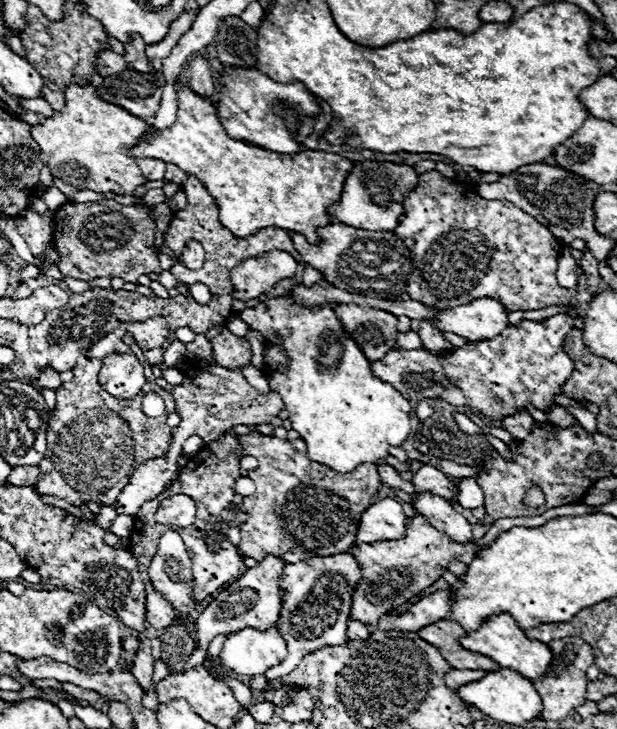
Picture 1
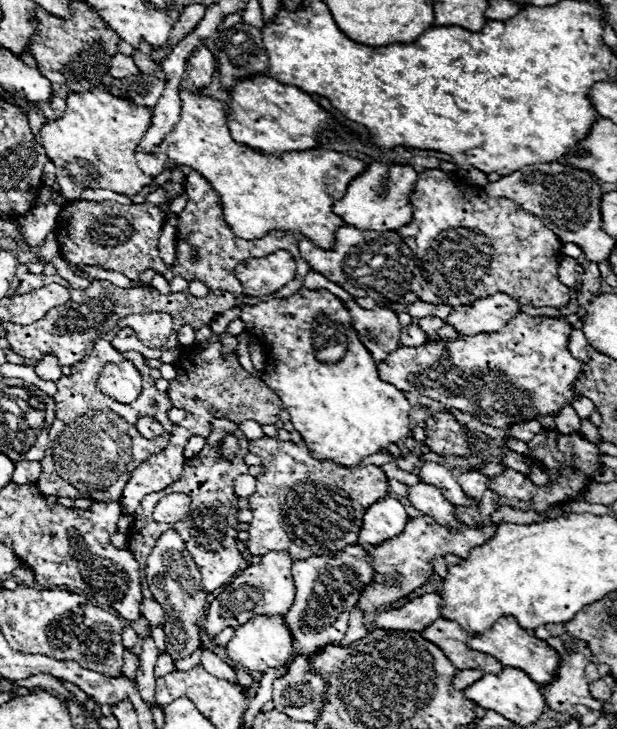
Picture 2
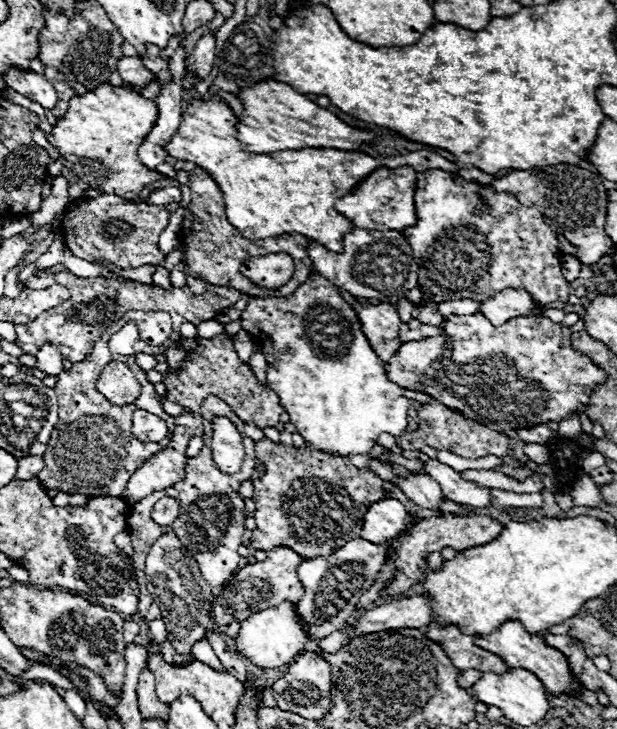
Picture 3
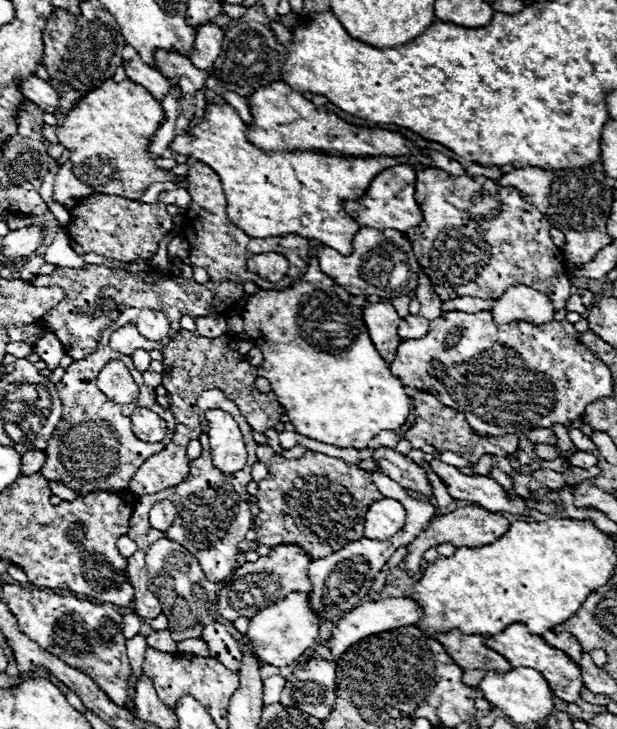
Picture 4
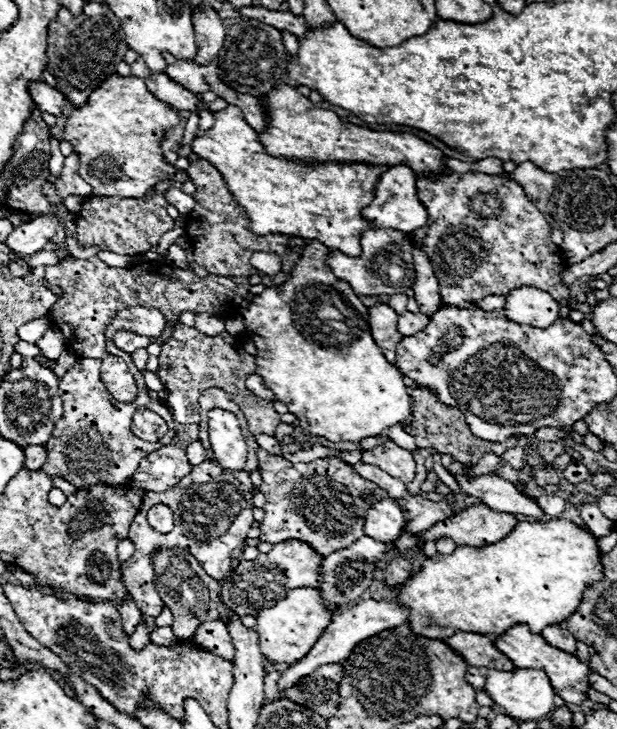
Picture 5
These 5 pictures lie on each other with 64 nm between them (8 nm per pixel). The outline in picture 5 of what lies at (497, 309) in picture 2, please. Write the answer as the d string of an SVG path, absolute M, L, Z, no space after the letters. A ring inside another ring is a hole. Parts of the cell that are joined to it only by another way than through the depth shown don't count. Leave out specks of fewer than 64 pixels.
M522 286L518 290L508 292L508 300L504 312L510 320L520 324L530 324L536 328L552 326L560 316L560 306L554 298L542 290L534 290L530 286Z

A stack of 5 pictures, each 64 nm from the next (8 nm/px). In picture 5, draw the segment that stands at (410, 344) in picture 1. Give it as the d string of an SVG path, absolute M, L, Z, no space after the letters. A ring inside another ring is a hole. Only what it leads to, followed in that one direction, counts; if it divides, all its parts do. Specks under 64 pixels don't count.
M404 312L404 314L400 314L400 318L398 318L398 328L400 328L400 332L404 334L404 336L414 336L414 334L418 334L418 332L422 332L426 326L428 326L428 316L424 316L422 312L418 312L418 314L412 314L412 312Z

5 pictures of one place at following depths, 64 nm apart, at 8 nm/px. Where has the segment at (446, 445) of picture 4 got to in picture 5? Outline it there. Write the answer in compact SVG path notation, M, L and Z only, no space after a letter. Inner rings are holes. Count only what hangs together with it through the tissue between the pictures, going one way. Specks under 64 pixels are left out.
M408 388L408 394L412 396L414 404L412 404L412 422L404 426L404 430L408 434L416 434L416 444L418 448L434 448L436 452L440 454L450 454L454 460L458 460L460 464L472 468L474 464L478 464L478 460L484 456L484 454L490 454L490 452L496 452L498 456L508 450L508 448L514 448L516 446L516 438L508 438L506 442L498 444L498 442L486 442L486 440L480 440L476 438L466 420L464 420L464 414L458 410L458 408L452 408L452 406L446 406L442 404L434 394L430 398L424 400L422 396L422 390L424 388Z

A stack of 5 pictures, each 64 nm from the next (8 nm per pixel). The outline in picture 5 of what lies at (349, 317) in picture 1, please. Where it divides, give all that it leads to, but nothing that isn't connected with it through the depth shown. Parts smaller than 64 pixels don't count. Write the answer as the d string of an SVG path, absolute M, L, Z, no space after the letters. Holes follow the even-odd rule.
M376 304L370 308L370 330L388 362L396 362L396 346L404 338L398 332L398 314L388 304Z

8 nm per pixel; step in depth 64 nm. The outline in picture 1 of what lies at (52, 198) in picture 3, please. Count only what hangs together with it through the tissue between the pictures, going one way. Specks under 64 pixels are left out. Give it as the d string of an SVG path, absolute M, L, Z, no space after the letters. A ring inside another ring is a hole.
M48 210L46 214L38 214L38 212L22 212L14 218L18 232L22 234L22 238L26 240L26 244L30 246L30 252L46 262L46 258L42 256L42 252L48 248L48 242L52 240L52 224L54 224L54 212Z

